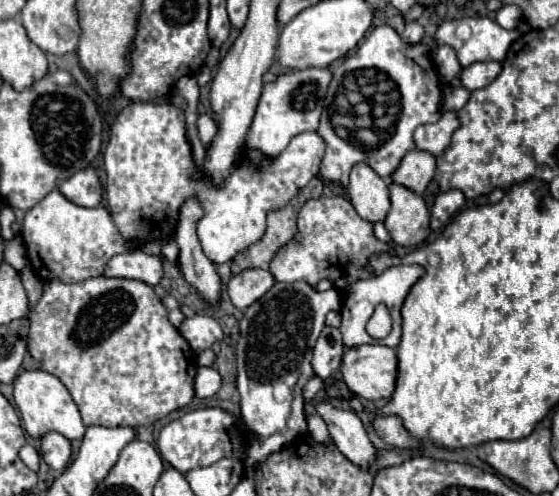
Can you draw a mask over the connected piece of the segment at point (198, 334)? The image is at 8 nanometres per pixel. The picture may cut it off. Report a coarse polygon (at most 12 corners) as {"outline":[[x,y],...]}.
{"outline":[[209,316],[187,318],[179,332],[195,354],[215,341],[230,343]]}

